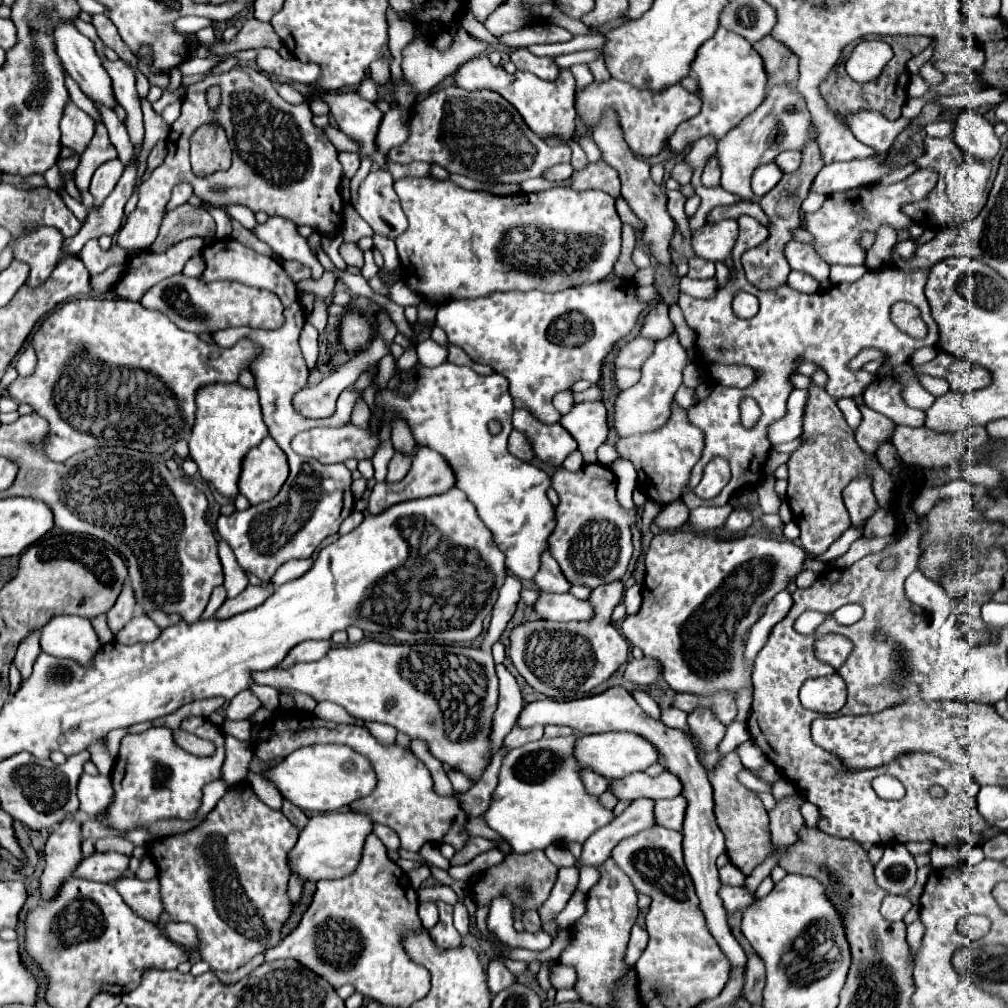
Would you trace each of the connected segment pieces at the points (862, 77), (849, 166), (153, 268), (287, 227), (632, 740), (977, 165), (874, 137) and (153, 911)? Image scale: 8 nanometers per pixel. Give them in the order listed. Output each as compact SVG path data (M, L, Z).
M862 40L846 62L846 72L858 82L874 80L892 59L891 47L882 40Z
M874 156L850 162L832 162L816 174L810 192L818 192L824 196L834 192L846 192L852 188L868 186L874 180L886 176L888 172L890 168L886 166L886 162L876 162Z
M188 238L188 240L182 240L176 246L168 248L162 254L142 250L140 256L132 258L132 264L128 264L128 272L124 272L124 276L120 276L120 280L116 282L116 288L112 292L120 298L138 302L146 290L150 290L164 278L180 274L184 264L192 256L200 254L202 248L204 248L202 238Z
M272 216L264 224L256 224L252 230L258 240L266 242L280 258L284 260L298 260L311 269L311 278L318 279L324 273L324 268L312 255L311 250L304 248L304 238L296 234L296 224L290 220Z
M610 732L610 734L590 734L580 736L574 742L574 758L580 766L580 770L592 770L604 778L624 778L630 772L646 770L650 764L658 760L658 754L654 746L644 740L642 736L630 734L630 732Z
M966 156L966 160L956 168L954 182L946 188L948 202L956 206L958 218L972 218L976 216L984 202L986 202L986 182L990 174L990 164L980 162L972 156Z
M860 112L848 116L846 124L860 142L872 146L876 152L886 152L894 144L896 136L908 126L908 120L898 118L892 122L878 112Z
M118 878L114 882L114 888L140 918L158 922L162 914L162 902L156 878L150 882L142 882L138 878Z

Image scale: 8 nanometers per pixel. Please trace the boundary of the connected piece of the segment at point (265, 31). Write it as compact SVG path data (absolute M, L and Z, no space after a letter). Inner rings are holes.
M250 18L244 22L244 26L240 28L240 32L236 34L234 40L230 40L228 44L224 44L222 40L216 40L216 44L210 46L212 54L216 54L216 56L228 54L228 52L238 52L238 50L248 50L248 48L280 50L280 38L270 28L270 24Z

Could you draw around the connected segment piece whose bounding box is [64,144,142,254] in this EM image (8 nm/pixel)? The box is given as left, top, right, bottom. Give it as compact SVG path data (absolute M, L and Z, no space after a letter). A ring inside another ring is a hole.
M136 144L132 160L130 160L130 164L124 166L122 178L118 180L112 194L96 210L94 208L90 210L88 220L84 222L84 226L80 228L80 232L74 238L66 238L64 248L68 248L68 252L78 254L88 240L100 238L102 234L114 236L114 232L120 228L122 218L124 218L124 206L126 206L128 198L132 196L132 190L136 186L140 152L142 152L142 144Z

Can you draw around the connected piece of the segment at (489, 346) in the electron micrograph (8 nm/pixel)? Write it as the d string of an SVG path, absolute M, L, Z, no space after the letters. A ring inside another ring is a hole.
M616 276L610 282L594 282L554 294L540 290L492 292L474 300L450 300L438 308L436 324L446 332L448 342L464 348L474 362L488 364L494 372L508 378L514 408L524 408L538 420L552 424L560 420L560 414L552 408L554 394L570 390L576 380L588 380L592 384L598 382L602 360L608 356L612 346L634 328L644 310L646 302L638 302L634 296L634 280Z

